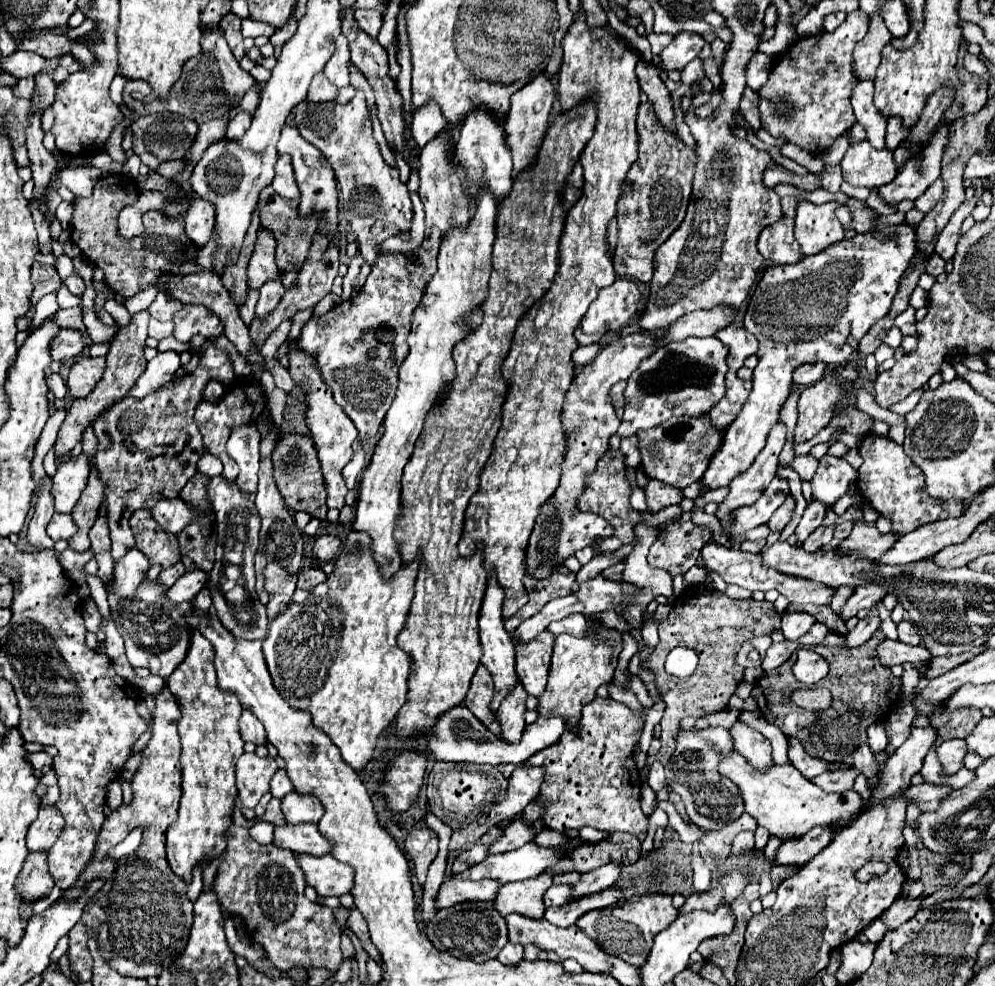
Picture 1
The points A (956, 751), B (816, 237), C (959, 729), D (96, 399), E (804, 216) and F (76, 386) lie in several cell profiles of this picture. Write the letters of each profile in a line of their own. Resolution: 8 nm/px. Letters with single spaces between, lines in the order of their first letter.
A
B E
C
D
F

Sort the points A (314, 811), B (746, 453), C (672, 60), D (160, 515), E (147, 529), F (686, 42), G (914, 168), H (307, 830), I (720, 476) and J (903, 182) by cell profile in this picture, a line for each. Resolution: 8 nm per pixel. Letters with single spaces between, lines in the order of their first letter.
A
B I
C F
D
E
G J
H

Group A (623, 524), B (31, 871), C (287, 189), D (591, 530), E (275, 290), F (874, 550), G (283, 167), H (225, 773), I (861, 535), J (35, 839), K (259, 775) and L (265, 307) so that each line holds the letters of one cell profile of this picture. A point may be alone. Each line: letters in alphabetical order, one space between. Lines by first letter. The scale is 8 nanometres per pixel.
A
B
C G
D
E L
F I
H
J
K

